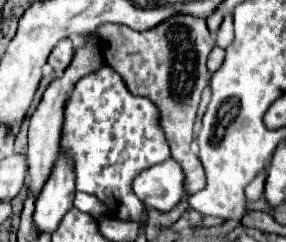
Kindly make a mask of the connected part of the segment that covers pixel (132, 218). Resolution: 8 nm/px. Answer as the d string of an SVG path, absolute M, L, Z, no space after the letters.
M102 66L76 84L64 110L62 146L76 162L76 190L94 194L112 216L124 222L138 222L142 214L136 212L140 202L132 190L134 178L170 158L156 106L148 98L132 96L110 66Z

